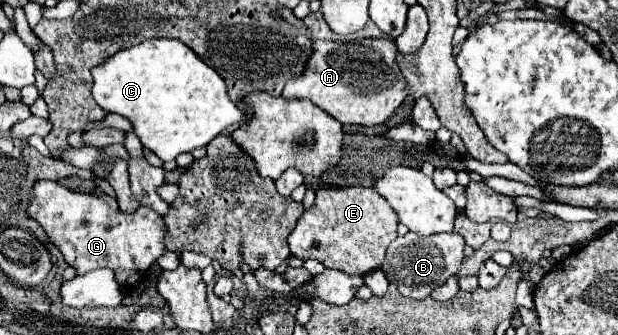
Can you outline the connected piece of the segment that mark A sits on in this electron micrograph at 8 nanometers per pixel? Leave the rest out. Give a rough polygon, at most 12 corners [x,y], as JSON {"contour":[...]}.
{"contour":[[390,39],[314,41],[282,97],[380,125],[406,97]]}

